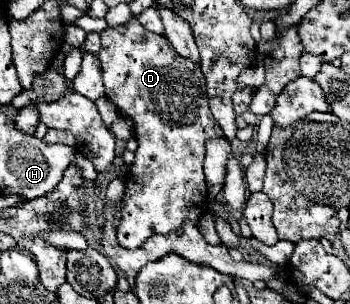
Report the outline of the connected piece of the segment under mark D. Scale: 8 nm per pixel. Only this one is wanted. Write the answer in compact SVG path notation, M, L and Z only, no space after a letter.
M137 20L119 28L105 28L101 32L101 68L105 82L105 96L117 106L117 110L133 122L133 132L139 142L137 160L129 172L129 184L125 184L125 208L117 226L117 240L123 248L139 248L153 234L169 234L181 230L185 220L199 222L209 204L209 194L203 178L205 142L209 138L223 136L217 126L207 100L205 76L197 62L179 56L165 36L145 30Z

